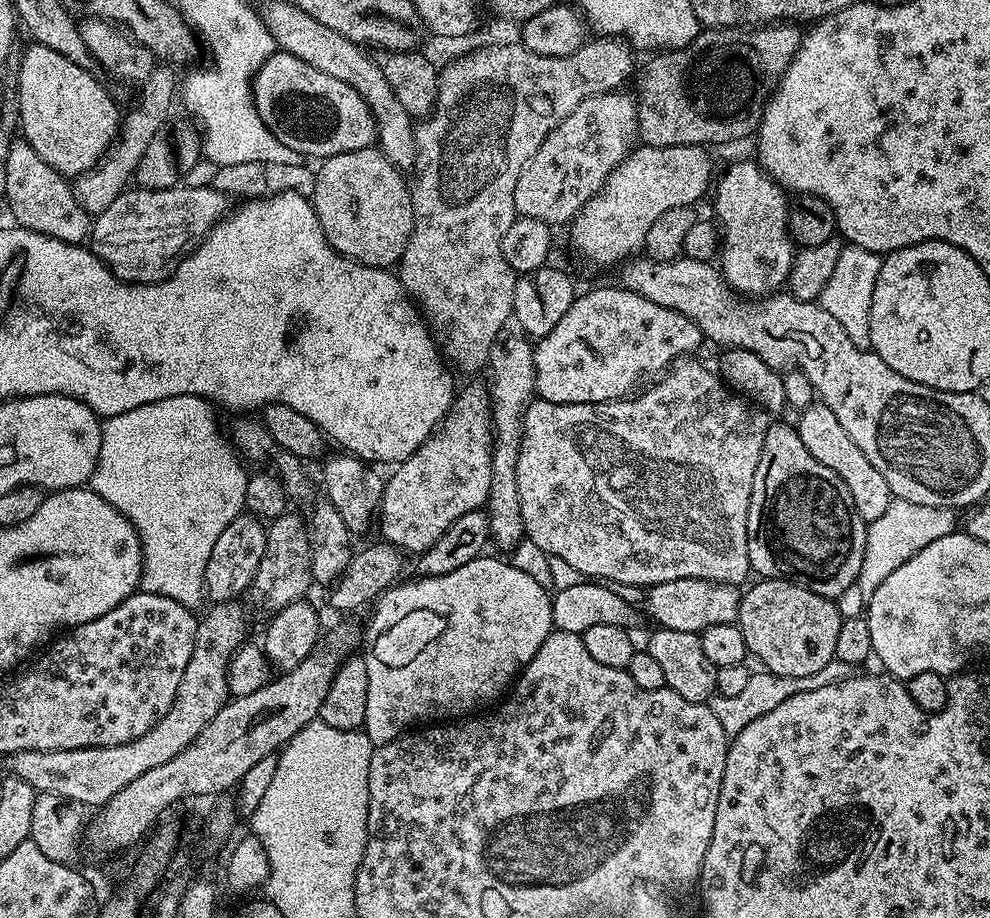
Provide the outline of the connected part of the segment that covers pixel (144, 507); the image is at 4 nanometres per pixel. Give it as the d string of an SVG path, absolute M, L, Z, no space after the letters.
M175 396L174 398L162 398L158 402L150 402L146 406L138 406L134 410L126 410L126 414L107 417L103 421L100 433L102 434L102 446L98 454L98 466L94 470L90 481L92 491L98 493L106 502L110 502L127 520L132 523L134 530L140 536L140 547L144 549L144 561L140 571L140 588L146 592L162 594L166 598L174 598L174 602L182 602L187 608L199 609L200 603L205 603L204 575L206 574L206 562L210 562L210 553L214 550L214 542L218 542L218 534L234 522L234 518L245 511L244 499L246 498L246 486L250 475L246 470L245 461L238 455L237 449L230 443L229 437L220 433L220 424L216 421L213 405L201 396Z

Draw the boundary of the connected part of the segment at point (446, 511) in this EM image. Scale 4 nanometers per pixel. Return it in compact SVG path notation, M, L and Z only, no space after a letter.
M472 384L469 388L461 387L458 395L452 402L452 408L440 421L440 427L410 458L395 465L396 472L384 481L384 493L380 499L378 513L378 528L385 541L393 548L399 548L401 553L419 554L425 552L462 514L479 512L488 503L490 494L490 478L492 477L492 402L487 387Z

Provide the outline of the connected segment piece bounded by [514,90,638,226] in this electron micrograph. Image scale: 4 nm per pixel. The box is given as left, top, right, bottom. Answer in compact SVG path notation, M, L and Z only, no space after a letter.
M628 90L603 92L594 98L586 98L567 118L557 126L538 146L534 158L522 170L518 186L514 186L514 206L517 213L526 218L538 218L553 226L571 225L572 219L584 209L592 196L597 196L608 181L608 175L614 171L624 157L633 151L638 140L638 110L636 96Z

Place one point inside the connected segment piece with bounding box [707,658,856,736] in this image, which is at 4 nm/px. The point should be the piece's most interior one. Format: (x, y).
(764, 691)

